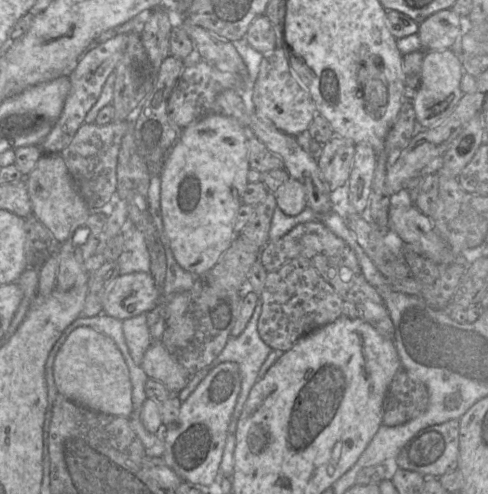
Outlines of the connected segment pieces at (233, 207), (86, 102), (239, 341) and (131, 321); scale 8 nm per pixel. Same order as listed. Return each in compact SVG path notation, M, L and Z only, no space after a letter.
M221 113L209 114L180 131L160 171L160 203L163 225L177 263L194 276L203 276L219 261L237 233L234 222L248 184L248 131L236 120Z
M118 33L107 41L93 44L83 53L68 75L71 88L62 112L50 133L39 145L43 153L60 153L69 145L79 127L84 123L86 114L98 100L108 76L115 71L126 48L127 40L127 33Z
M259 298L252 317L243 332L237 337L230 336L224 349L220 352L220 354L209 365L192 375L187 385L176 395L181 401L184 401L195 390L199 382L209 373L209 371L216 367L218 364L223 362L235 362L236 364L238 364L241 375L241 390L228 426L227 439L230 433L236 433L238 419L241 415L243 406L249 396L250 390L257 381L258 371L266 360L269 353L272 351L272 349L261 339L258 333L258 319L261 312L262 300Z
M146 313L122 321L126 345L134 363L140 367L144 354L152 342Z

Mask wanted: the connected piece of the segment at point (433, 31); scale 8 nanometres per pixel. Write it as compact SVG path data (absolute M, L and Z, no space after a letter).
M453 9L432 14L420 23L418 35L424 51L442 51L456 45L465 31L465 20Z

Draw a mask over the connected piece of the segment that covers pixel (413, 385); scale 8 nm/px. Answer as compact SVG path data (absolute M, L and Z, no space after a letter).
M401 369L384 398L382 425L397 426L416 418L426 410L428 401L427 387Z

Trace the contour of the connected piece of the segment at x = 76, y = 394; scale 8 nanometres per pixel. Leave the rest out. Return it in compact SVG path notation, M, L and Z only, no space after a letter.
M88 326L75 328L59 348L53 364L57 392L90 410L128 417L133 411L128 366L115 342Z

